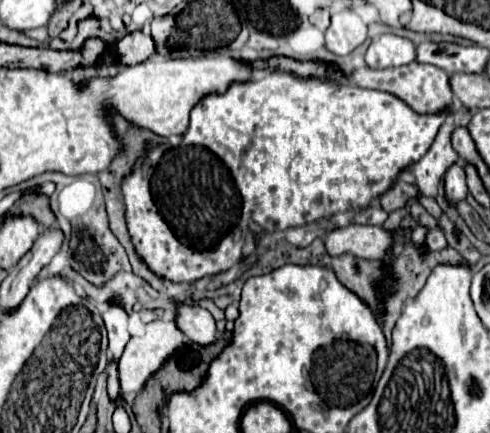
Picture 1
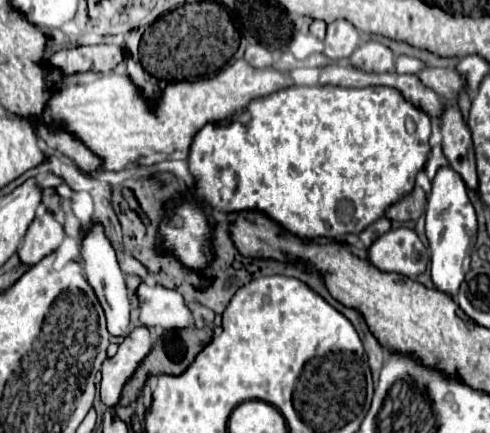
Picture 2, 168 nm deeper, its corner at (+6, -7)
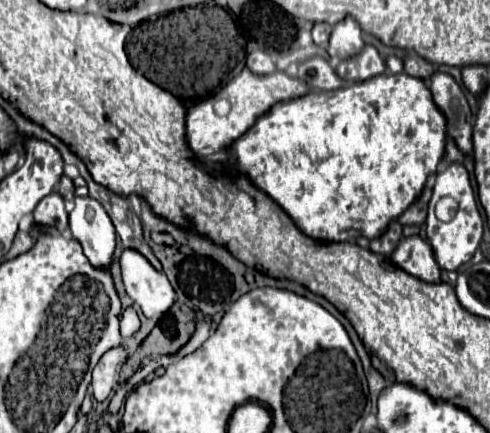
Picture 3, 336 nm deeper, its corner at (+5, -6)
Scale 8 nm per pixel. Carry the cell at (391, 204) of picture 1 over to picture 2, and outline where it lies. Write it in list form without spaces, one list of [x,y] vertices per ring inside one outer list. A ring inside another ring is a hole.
[[[415,185],[415,189],[409,195],[405,195],[403,199],[399,199],[397,203],[393,203],[385,211],[385,217],[391,219],[391,221],[411,221],[411,219],[417,221],[419,215],[423,213],[425,201],[427,201],[425,191]]]

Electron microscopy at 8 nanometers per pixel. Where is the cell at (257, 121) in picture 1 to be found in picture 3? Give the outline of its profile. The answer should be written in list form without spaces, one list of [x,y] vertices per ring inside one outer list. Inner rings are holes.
[[[400,72],[400,74],[388,74],[388,76],[380,74],[366,82],[354,82],[354,84],[348,84],[346,88],[338,88],[332,92],[310,92],[290,102],[278,102],[276,106],[270,108],[270,112],[260,116],[258,122],[242,138],[234,142],[234,146],[230,148],[230,154],[232,154],[230,170],[244,172],[260,190],[264,190],[272,200],[276,200],[284,208],[284,212],[296,222],[296,226],[304,234],[318,240],[352,242],[358,236],[366,236],[368,240],[382,236],[388,230],[390,222],[396,220],[420,196],[426,184],[426,178],[436,172],[438,162],[444,158],[444,152],[446,152],[446,116],[434,104],[432,94],[424,80],[408,76],[406,72]]]

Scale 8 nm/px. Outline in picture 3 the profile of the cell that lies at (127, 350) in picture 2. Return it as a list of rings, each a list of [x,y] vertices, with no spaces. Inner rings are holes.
[[[118,346],[118,348],[108,350],[100,358],[98,366],[94,368],[94,372],[92,372],[92,384],[90,386],[92,386],[94,398],[98,402],[106,400],[112,394],[112,390],[114,390],[114,386],[118,382],[118,370],[120,370],[122,360],[126,360],[126,350],[122,346]]]

